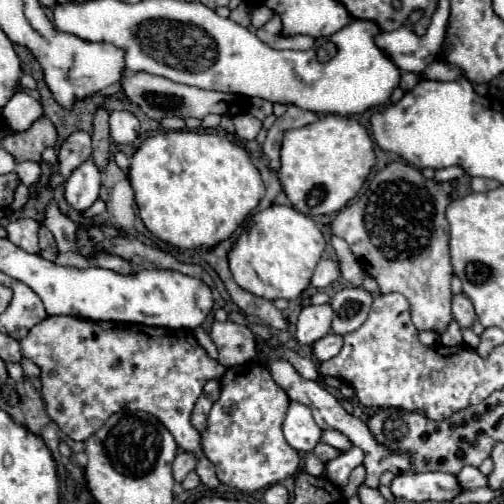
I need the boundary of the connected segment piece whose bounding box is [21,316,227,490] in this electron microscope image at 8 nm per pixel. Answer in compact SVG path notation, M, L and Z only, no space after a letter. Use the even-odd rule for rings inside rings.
M47 316L35 324L21 340L21 354L41 368L43 400L47 404L49 418L73 440L87 440L95 434L111 414L119 410L143 410L153 414L175 438L181 450L197 454L197 474L201 482L215 490L219 480L213 464L205 460L199 444L199 432L189 424L195 400L201 396L207 380L219 380L225 374L225 366L219 360L207 356L207 352L195 340L191 330L167 330L151 328L143 324L117 324L117 322L93 322L77 320L75 316Z

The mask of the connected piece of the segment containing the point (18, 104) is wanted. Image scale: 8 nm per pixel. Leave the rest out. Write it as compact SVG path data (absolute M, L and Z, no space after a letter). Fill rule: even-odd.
M17 92L9 100L9 104L3 108L5 124L9 124L9 128L13 132L27 130L41 114L43 114L43 108L41 108L39 100L35 100L27 92Z

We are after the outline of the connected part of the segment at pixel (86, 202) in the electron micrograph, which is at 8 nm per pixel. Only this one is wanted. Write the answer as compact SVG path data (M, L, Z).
M87 160L65 180L65 200L71 208L83 212L87 210L97 198L101 190L101 172L99 168Z

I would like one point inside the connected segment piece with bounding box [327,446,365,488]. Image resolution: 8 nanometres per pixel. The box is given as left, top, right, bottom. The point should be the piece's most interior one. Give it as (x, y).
(338, 470)

